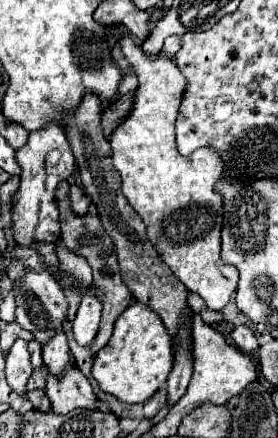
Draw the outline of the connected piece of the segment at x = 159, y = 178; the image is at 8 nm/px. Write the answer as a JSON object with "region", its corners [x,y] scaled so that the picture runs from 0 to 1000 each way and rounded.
{"region":[[[446,82],[432,100],[504,183],[475,260],[396,311],[410,384],[439,402],[439,443],[518,502],[532,543],[561,557],[619,626],[683,667],[727,676],[755,708],[799,708],[856,648],[856,616],[791,594],[799,447],[770,438],[770,420],[806,388],[799,356],[755,333],[712,338],[683,356],[640,347],[626,283],[669,178],[597,128],[525,128],[475,87]]]}

